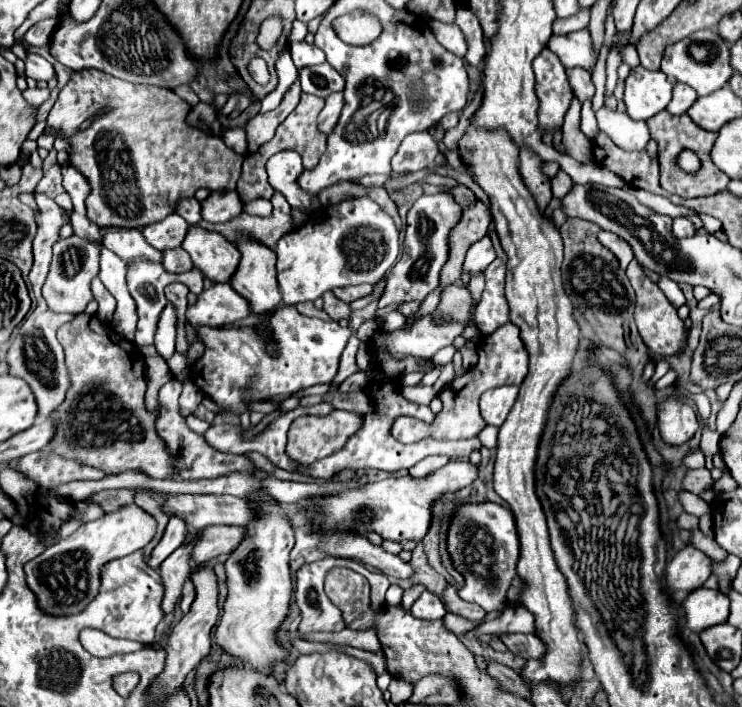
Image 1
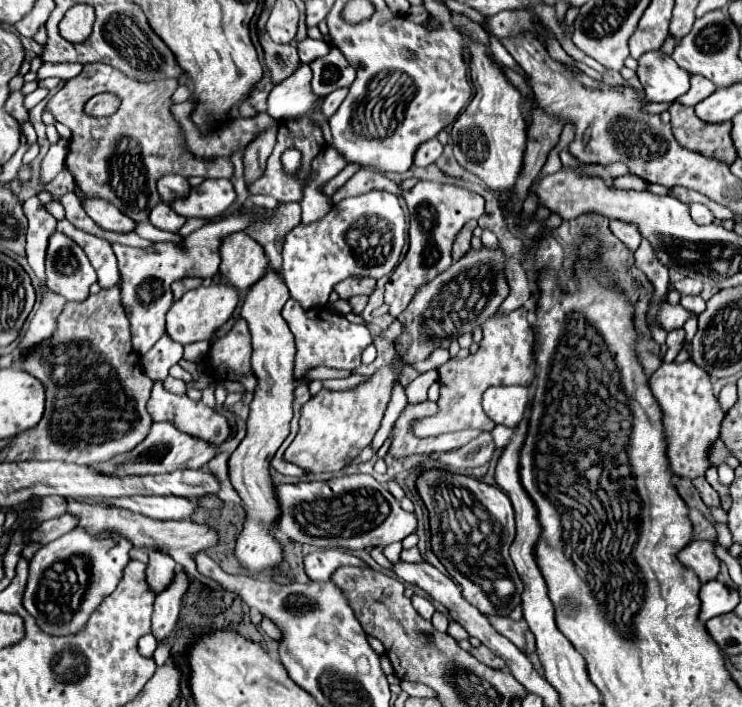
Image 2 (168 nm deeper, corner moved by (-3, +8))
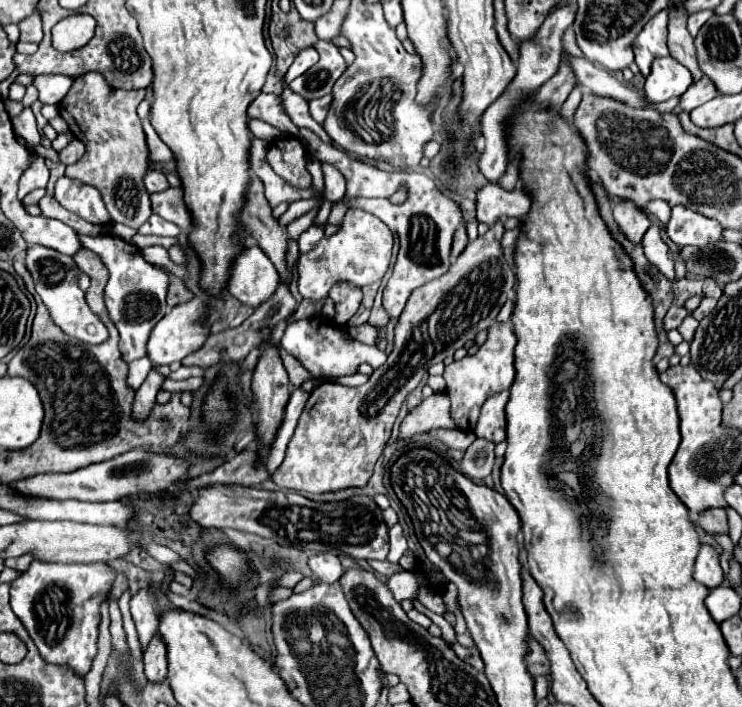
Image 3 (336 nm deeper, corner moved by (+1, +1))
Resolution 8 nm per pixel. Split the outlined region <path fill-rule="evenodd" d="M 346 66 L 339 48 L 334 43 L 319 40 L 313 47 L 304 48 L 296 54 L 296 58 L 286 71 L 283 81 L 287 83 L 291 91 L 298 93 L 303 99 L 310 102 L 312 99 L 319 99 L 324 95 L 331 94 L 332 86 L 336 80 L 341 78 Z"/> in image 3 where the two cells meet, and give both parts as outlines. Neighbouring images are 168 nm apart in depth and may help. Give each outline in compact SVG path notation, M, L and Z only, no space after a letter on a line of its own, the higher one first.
M319 40L314 46L318 52L319 61L312 65L308 71L296 77L294 81L287 84L291 91L298 93L308 102L319 99L324 95L331 94L332 86L336 80L341 78L347 64L340 50L330 41Z
M314 46L302 49L296 54L296 58L294 58L294 62L292 62L288 71L286 71L283 81L290 84L296 77L300 77L302 73L308 71L318 61L319 55Z

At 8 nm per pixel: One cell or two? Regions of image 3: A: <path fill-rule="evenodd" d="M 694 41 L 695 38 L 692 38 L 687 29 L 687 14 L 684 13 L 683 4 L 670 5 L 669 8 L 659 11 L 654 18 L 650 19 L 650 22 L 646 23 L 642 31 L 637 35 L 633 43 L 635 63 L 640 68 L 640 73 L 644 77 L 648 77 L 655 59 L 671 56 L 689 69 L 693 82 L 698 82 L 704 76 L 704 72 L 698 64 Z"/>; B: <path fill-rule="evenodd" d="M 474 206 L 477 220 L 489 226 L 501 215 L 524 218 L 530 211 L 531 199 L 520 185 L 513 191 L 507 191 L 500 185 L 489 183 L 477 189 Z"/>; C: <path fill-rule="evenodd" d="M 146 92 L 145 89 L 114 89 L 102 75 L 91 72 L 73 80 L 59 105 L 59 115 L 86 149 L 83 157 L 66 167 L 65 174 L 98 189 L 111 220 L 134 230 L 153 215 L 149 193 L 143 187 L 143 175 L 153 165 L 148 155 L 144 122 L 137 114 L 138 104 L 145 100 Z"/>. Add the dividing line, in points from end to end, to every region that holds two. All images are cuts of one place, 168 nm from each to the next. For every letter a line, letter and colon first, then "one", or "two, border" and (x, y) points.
A: two, border (667, 9), (666, 43), (670, 55)
B: one
C: one

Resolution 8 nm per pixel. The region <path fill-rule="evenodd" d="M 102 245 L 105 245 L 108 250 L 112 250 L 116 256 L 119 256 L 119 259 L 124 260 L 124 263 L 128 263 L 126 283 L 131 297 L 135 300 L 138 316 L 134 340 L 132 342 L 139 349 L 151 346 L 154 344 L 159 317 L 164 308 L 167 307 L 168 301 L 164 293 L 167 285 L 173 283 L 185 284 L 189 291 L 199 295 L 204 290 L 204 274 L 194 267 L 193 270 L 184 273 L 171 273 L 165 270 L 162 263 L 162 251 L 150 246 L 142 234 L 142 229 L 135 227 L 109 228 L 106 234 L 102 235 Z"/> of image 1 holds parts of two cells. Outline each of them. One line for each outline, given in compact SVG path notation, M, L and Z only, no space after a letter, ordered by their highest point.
M109 228L105 235L102 235L102 245L124 260L124 263L143 259L162 263L162 251L157 250L147 243L142 234L142 229L130 228Z
M138 259L128 263L127 273L126 273L126 283L128 286L129 293L136 303L136 310L138 321L136 324L134 344L139 349L145 348L146 346L151 346L154 344L154 336L156 333L156 328L158 325L159 317L161 316L165 307L167 307L167 297L165 296L165 288L167 285L173 283L185 284L189 291L199 295L204 290L203 282L204 274L194 268L189 272L184 273L171 273L165 270L163 263L154 263L154 261L148 261L143 259Z

